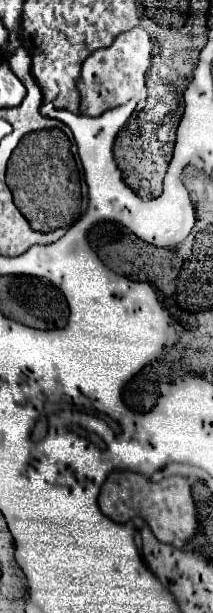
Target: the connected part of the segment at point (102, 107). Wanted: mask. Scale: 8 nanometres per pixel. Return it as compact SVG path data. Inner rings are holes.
M146 30L124 32L112 42L112 46L92 52L82 62L82 72L76 84L80 92L80 112L86 116L100 116L108 108L126 104L138 92L138 88L144 86L144 76L152 60L152 44L148 42L150 36Z

